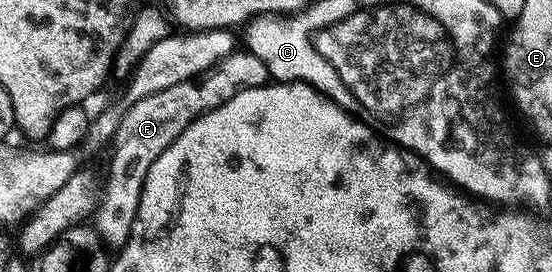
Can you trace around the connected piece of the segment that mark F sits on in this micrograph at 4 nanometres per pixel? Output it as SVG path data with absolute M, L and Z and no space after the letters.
M236 49L211 70L196 78L143 97L121 118L114 138L116 148L113 149L112 160L108 163L108 180L102 183L94 212L94 230L105 248L119 249L126 245L136 220L146 173L150 173L150 165L154 165L154 161L158 161L158 157L162 157L162 153L170 149L172 142L195 119L202 117L210 109L226 105L230 97L238 97L238 93L246 89L265 86L269 79L266 65L262 65L258 57L254 57L247 49Z

